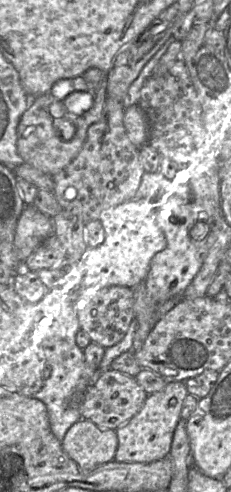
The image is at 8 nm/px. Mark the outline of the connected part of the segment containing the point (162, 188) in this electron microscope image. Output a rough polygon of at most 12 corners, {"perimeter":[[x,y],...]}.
{"perimeter":[[145,172],[131,201],[176,195],[191,200],[188,184]]}

